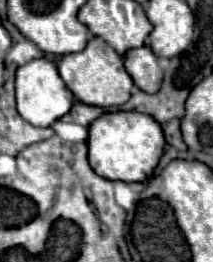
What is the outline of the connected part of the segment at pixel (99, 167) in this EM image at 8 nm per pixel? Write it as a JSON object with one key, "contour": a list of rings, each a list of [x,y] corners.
{"contour":[[[112,112],[102,114],[90,124],[88,136],[88,160],[96,174],[108,180],[122,180],[122,182],[144,182],[152,176],[158,160],[164,152],[164,134],[160,124],[140,112]]]}

